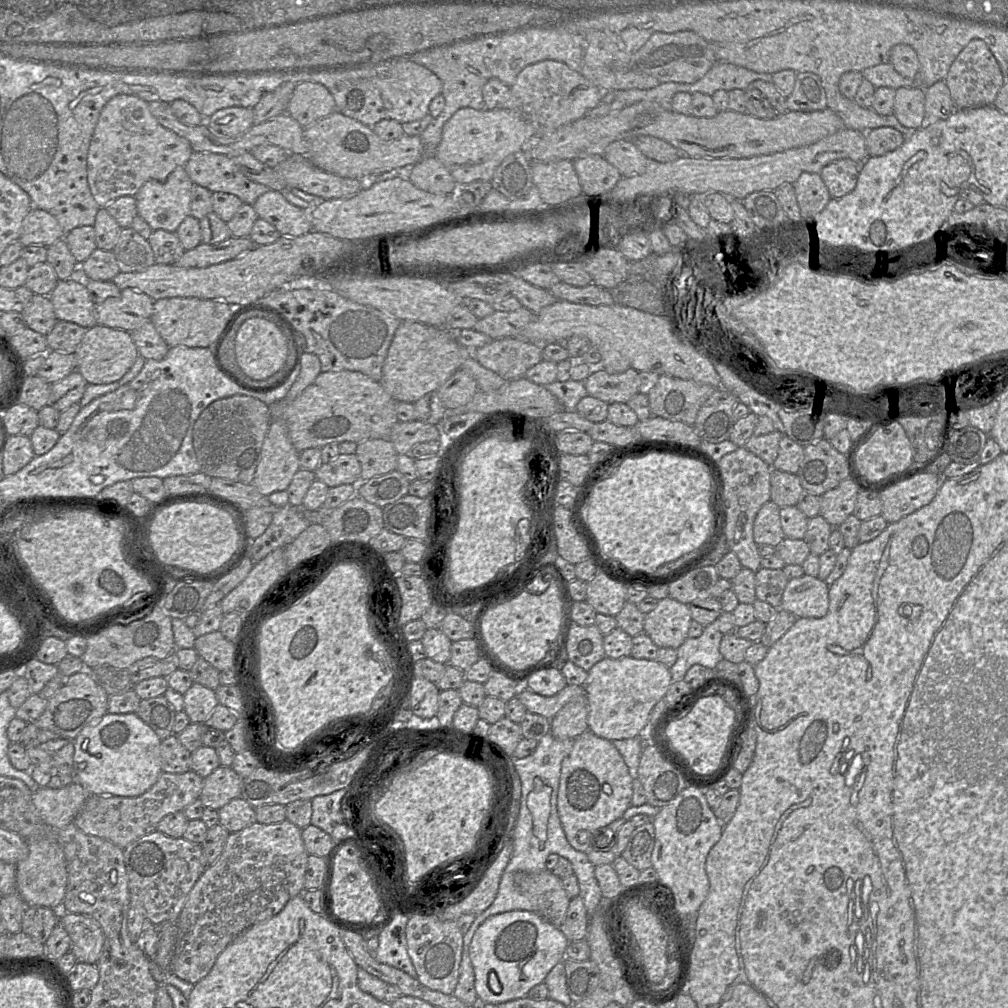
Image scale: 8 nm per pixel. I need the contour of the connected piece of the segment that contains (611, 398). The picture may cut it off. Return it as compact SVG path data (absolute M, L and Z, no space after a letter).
M593 367L584 385L589 396L607 404L627 403L639 392L639 372L628 369L622 373L610 374L601 367Z

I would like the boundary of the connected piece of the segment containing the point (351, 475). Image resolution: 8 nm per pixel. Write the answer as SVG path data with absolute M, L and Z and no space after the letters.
M339 454L314 471L315 478L329 488L339 485L358 485L361 481L361 464L356 454Z

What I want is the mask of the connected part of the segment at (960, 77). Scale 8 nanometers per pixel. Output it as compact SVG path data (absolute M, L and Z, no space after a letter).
M980 40L971 41L957 56L945 78L951 99L957 110L992 106L1004 79L998 63L987 45Z

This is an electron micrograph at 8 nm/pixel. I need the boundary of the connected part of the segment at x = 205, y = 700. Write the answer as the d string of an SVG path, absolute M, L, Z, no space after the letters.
M194 682L183 695L184 711L191 723L204 723L218 705L214 690Z

